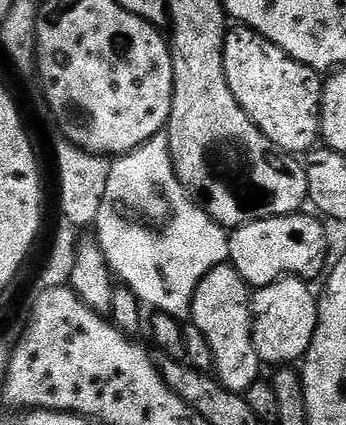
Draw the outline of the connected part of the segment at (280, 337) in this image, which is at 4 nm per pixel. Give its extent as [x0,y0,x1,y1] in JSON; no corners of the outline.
[251,278,319,368]

